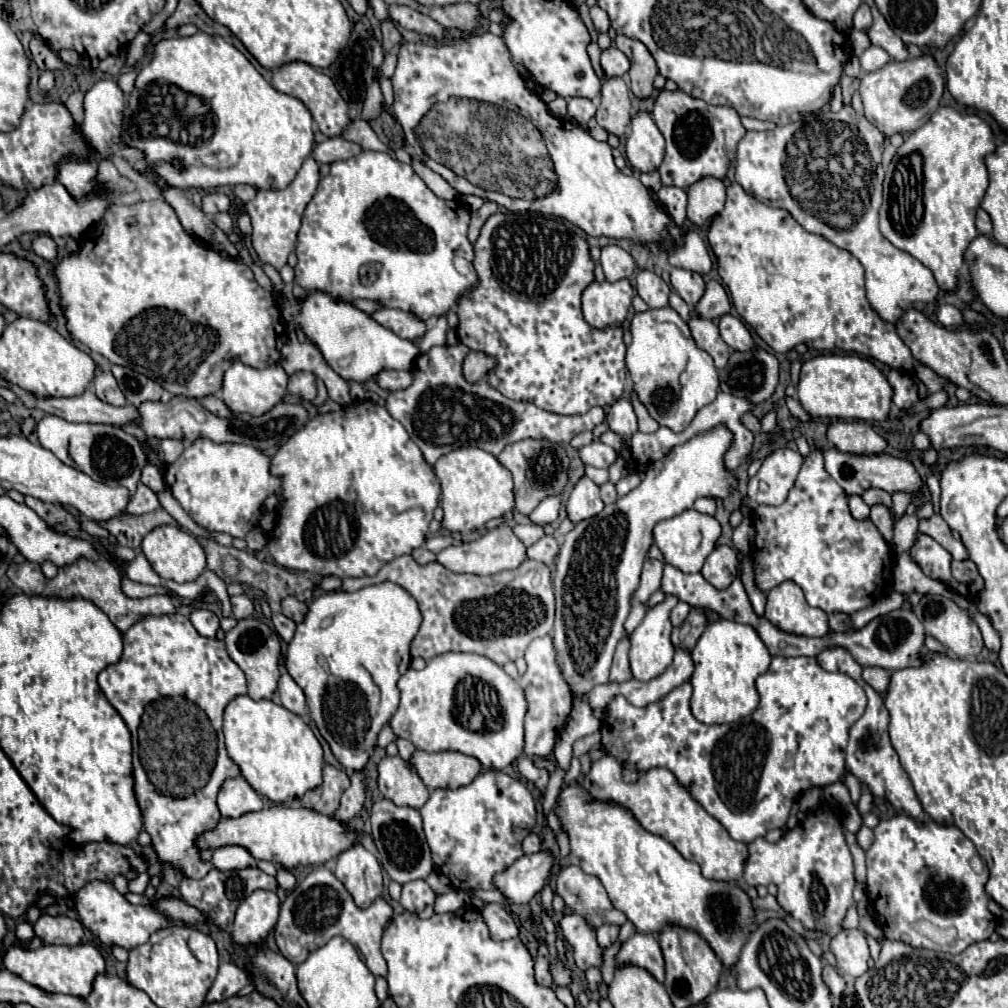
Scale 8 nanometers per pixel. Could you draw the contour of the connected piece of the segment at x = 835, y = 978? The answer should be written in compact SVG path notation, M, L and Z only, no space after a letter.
M825 964L825 966L823 966L823 980L825 980L825 984L829 986L829 990L831 990L833 996L841 994L843 988L845 988L845 978L843 978L843 974L839 974L839 972L835 970L835 966L831 966L831 964Z

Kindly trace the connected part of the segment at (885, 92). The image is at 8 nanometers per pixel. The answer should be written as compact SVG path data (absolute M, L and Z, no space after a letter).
M931 54L907 58L903 62L891 60L881 70L865 74L859 86L865 118L871 124L875 124L885 136L891 136L895 132L907 134L923 126L927 118L939 108L943 90L945 90L943 72Z

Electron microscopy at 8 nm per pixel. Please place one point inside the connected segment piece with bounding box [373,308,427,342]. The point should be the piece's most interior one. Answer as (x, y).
(407, 325)

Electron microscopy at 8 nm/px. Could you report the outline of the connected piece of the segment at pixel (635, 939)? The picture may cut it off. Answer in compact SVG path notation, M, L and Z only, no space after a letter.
M633 934L623 946L617 956L619 964L635 964L649 970L659 982L665 980L665 960L659 946L659 940L653 934Z

